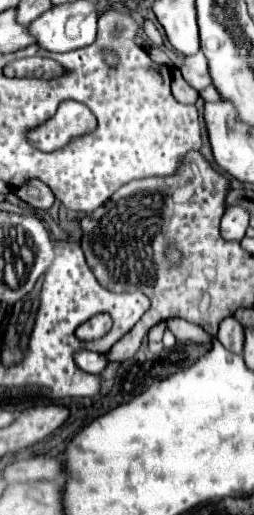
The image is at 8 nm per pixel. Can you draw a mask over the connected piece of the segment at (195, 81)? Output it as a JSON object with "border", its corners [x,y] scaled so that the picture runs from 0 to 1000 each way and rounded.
{"border":[[[795,101],[764,105],[764,109],[740,109],[724,113],[717,128],[709,128],[709,140],[724,148],[724,155],[764,171],[764,175],[803,175],[835,155],[827,155],[827,144],[819,144],[819,124],[811,124],[811,113]]]}

